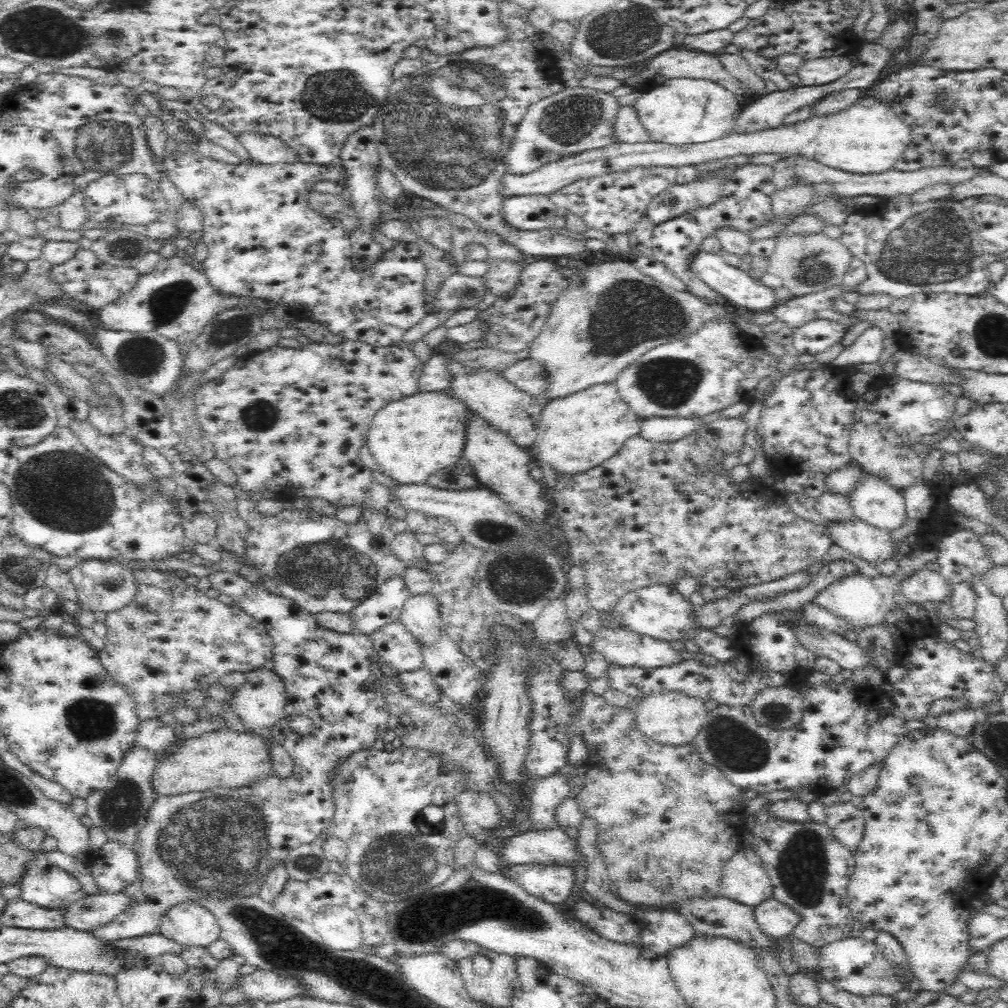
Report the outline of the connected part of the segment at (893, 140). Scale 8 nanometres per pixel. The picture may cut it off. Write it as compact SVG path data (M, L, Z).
M874 96L862 97L840 112L830 116L811 115L796 124L781 124L768 130L758 130L748 134L736 134L733 130L722 138L702 144L672 145L646 142L608 144L604 148L588 149L578 156L570 156L558 162L544 165L524 176L506 172L500 180L500 193L504 197L535 196L549 197L552 192L574 184L576 180L588 180L596 176L606 176L612 172L626 172L630 168L680 168L686 165L722 164L728 156L746 154L764 159L791 159L804 156L835 170L851 174L875 174L893 169L895 163L910 144L910 127L894 111Z

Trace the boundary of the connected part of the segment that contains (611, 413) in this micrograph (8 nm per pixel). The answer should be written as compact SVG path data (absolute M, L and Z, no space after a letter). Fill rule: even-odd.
M596 384L566 398L556 398L544 406L536 440L526 448L534 462L546 462L558 473L577 475L616 455L625 442L640 432L641 419L626 418L628 404L620 400L614 384Z

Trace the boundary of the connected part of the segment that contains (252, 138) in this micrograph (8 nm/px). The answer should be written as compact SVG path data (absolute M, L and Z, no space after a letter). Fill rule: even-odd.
M240 134L237 139L242 146L250 152L250 158L259 164L295 164L301 162L298 153L292 148L286 148L286 144L274 136L260 136L260 134Z

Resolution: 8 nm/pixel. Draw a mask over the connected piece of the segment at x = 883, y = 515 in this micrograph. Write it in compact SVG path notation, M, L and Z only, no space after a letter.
M864 471L856 488L848 494L856 518L875 528L901 534L906 524L905 500L901 490Z

